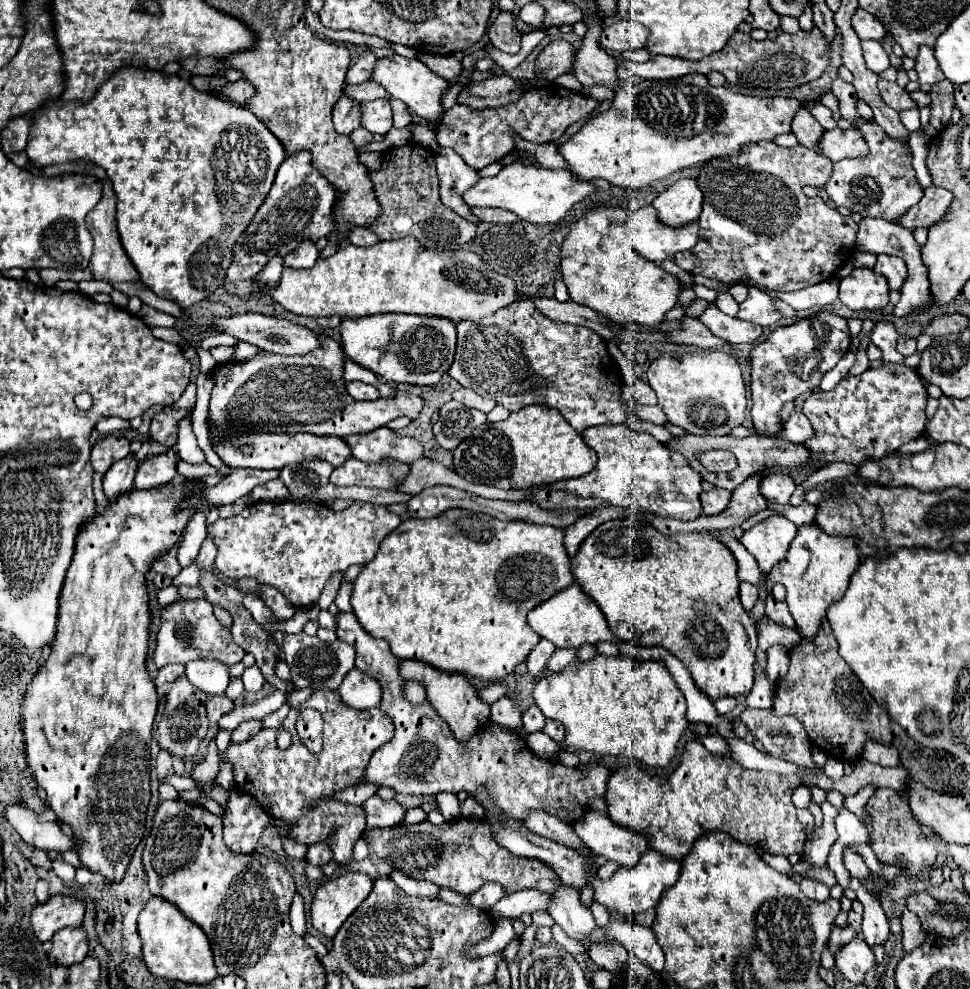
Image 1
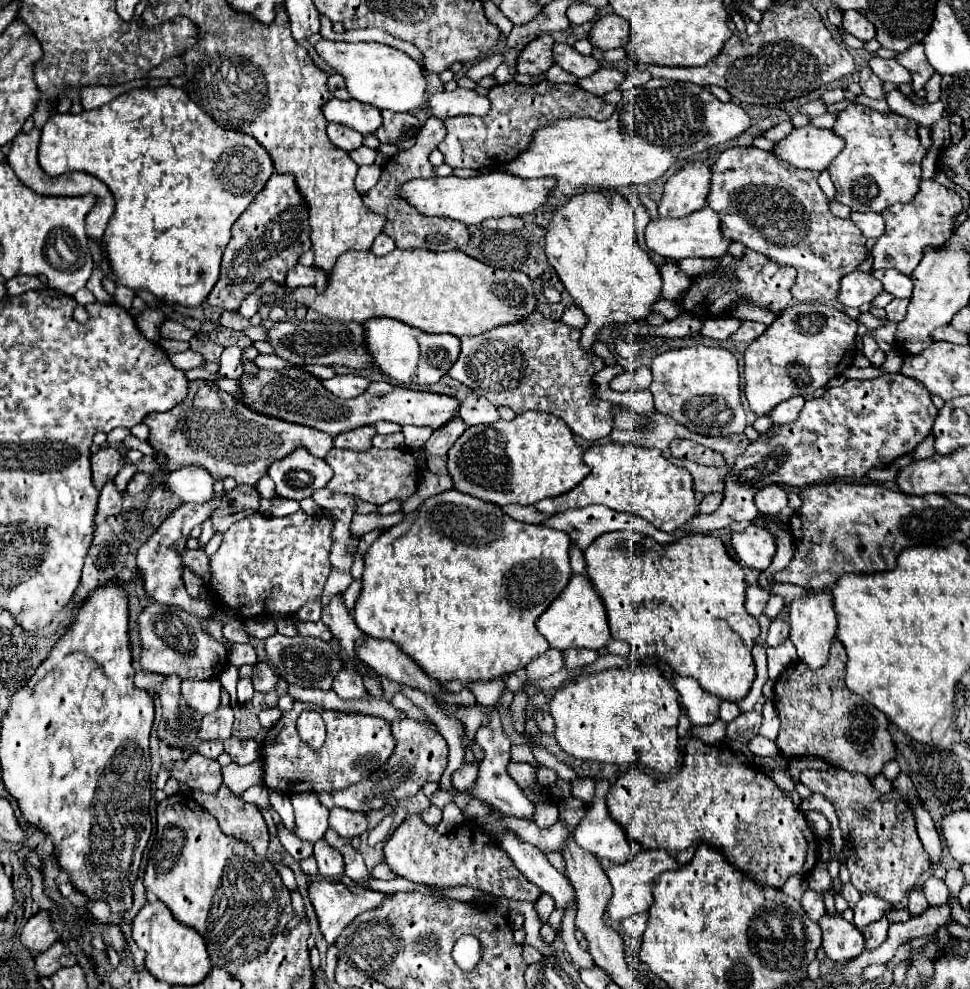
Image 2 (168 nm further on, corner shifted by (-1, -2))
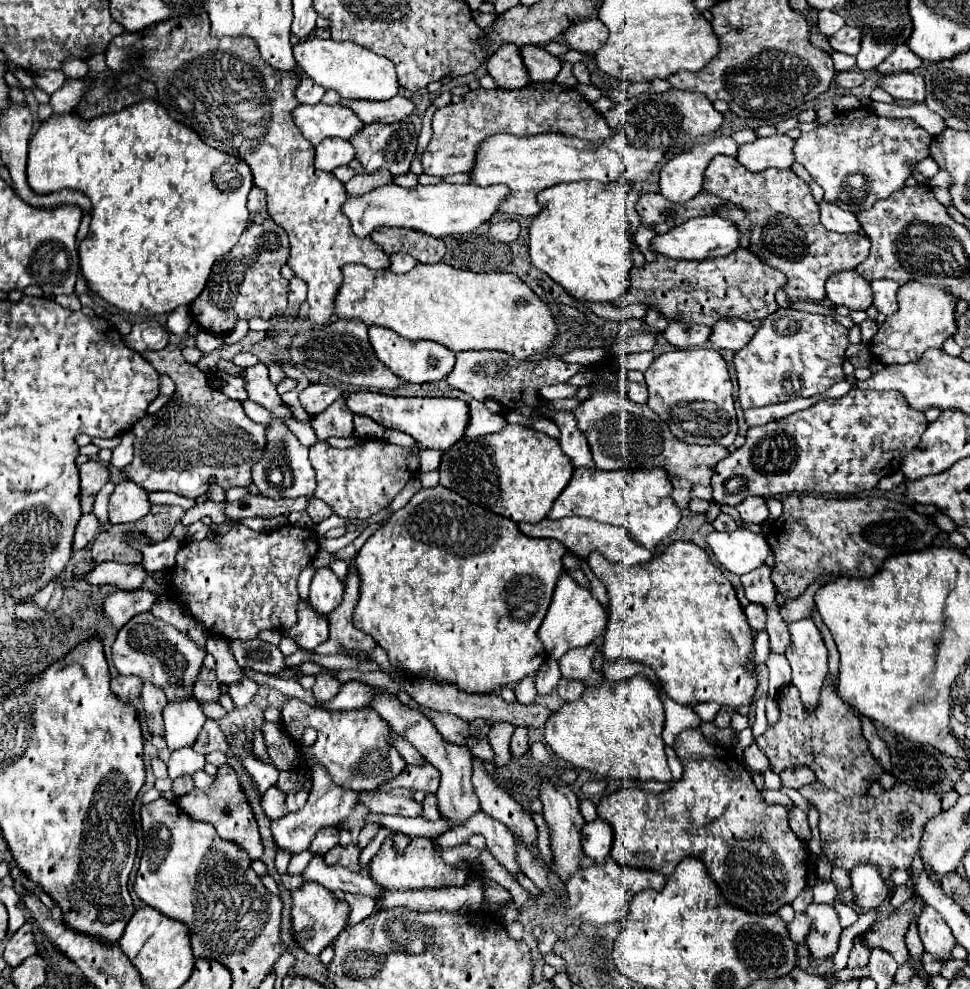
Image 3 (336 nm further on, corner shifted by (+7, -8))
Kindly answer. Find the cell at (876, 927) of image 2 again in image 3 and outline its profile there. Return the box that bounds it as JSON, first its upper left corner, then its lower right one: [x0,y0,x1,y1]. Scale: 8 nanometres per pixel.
[849,934,871,968]

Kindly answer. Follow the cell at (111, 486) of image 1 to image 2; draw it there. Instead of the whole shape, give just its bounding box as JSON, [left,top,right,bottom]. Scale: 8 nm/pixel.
[95,482,121,524]

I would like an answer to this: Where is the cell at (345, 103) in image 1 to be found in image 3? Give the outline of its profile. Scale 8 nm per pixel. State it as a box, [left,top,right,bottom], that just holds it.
[315,138,355,172]

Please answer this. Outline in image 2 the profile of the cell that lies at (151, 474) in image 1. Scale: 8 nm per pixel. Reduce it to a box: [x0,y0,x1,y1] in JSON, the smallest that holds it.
[127,474,149,496]

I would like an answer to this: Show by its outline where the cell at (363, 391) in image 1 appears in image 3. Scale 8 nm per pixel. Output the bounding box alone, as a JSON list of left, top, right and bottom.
[299,384,343,416]

